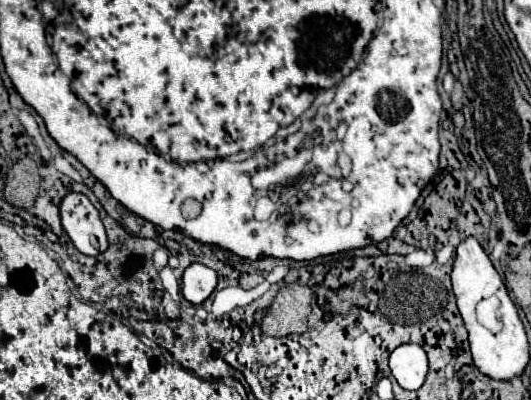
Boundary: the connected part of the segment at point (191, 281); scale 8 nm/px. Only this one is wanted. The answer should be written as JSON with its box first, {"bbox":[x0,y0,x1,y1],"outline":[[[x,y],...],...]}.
{"bbox":[181,262,217,306],"outline":[[[195,262],[185,270],[181,292],[187,302],[199,306],[213,294],[215,288],[217,288],[217,272],[211,270],[209,266]]]}

